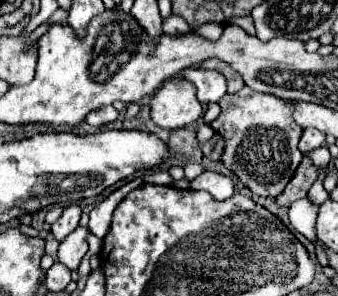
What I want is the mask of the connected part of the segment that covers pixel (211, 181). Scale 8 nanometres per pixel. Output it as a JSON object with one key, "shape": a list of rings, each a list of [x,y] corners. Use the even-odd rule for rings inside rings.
{"shape":[[[203,172],[191,182],[193,190],[205,190],[217,200],[227,200],[235,192],[235,184],[229,176],[219,172]]]}

